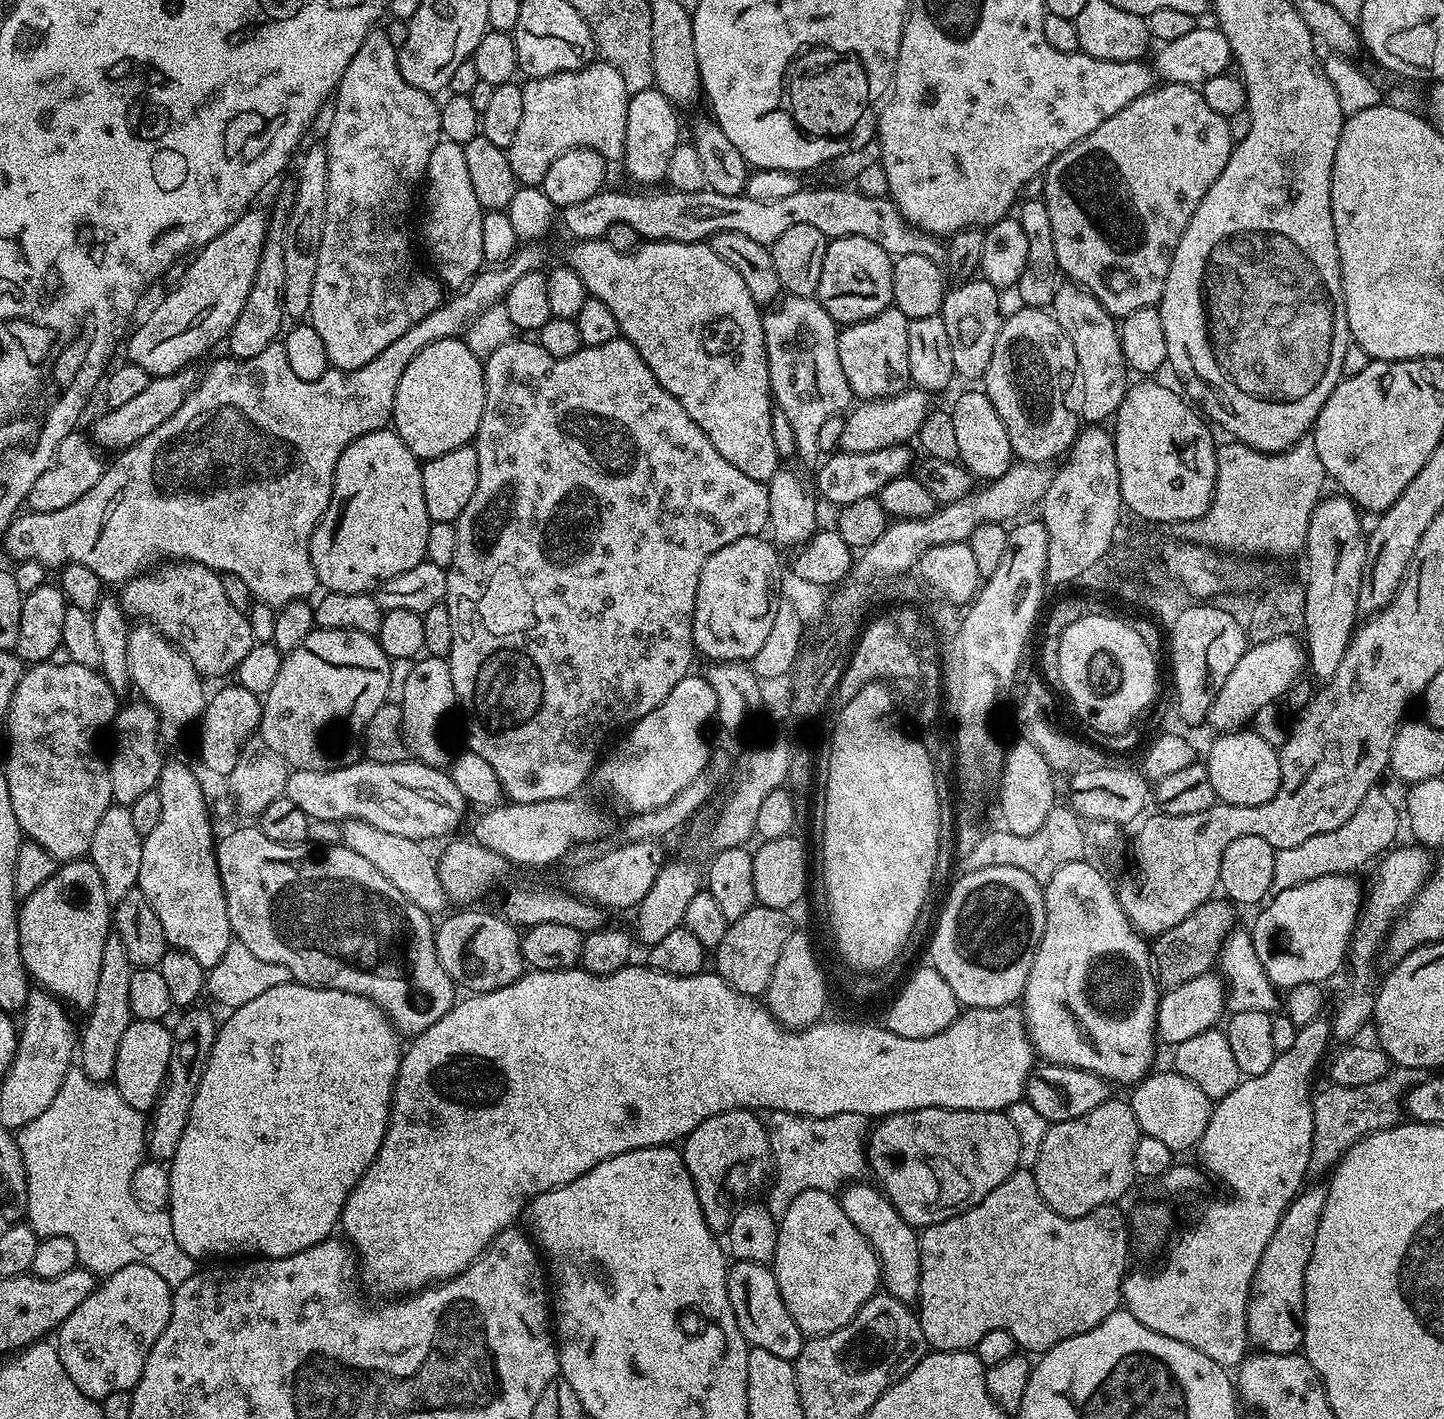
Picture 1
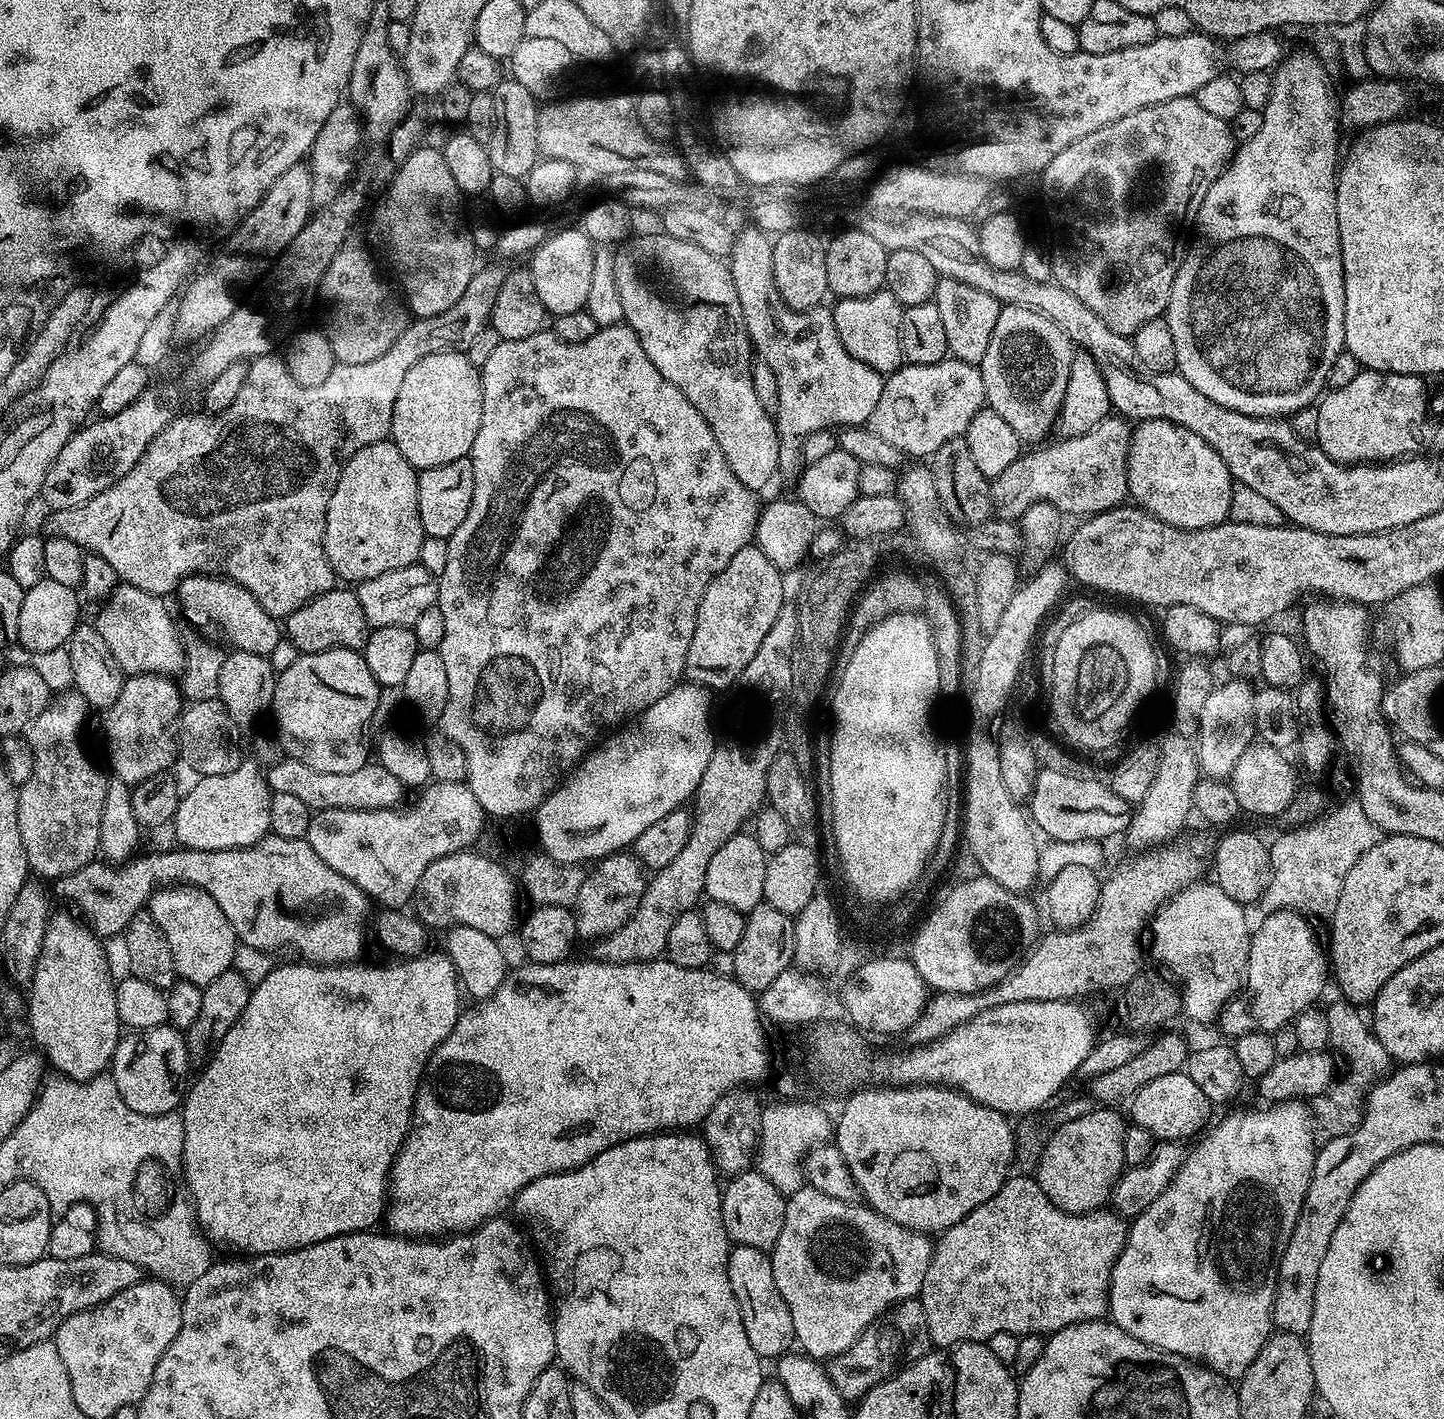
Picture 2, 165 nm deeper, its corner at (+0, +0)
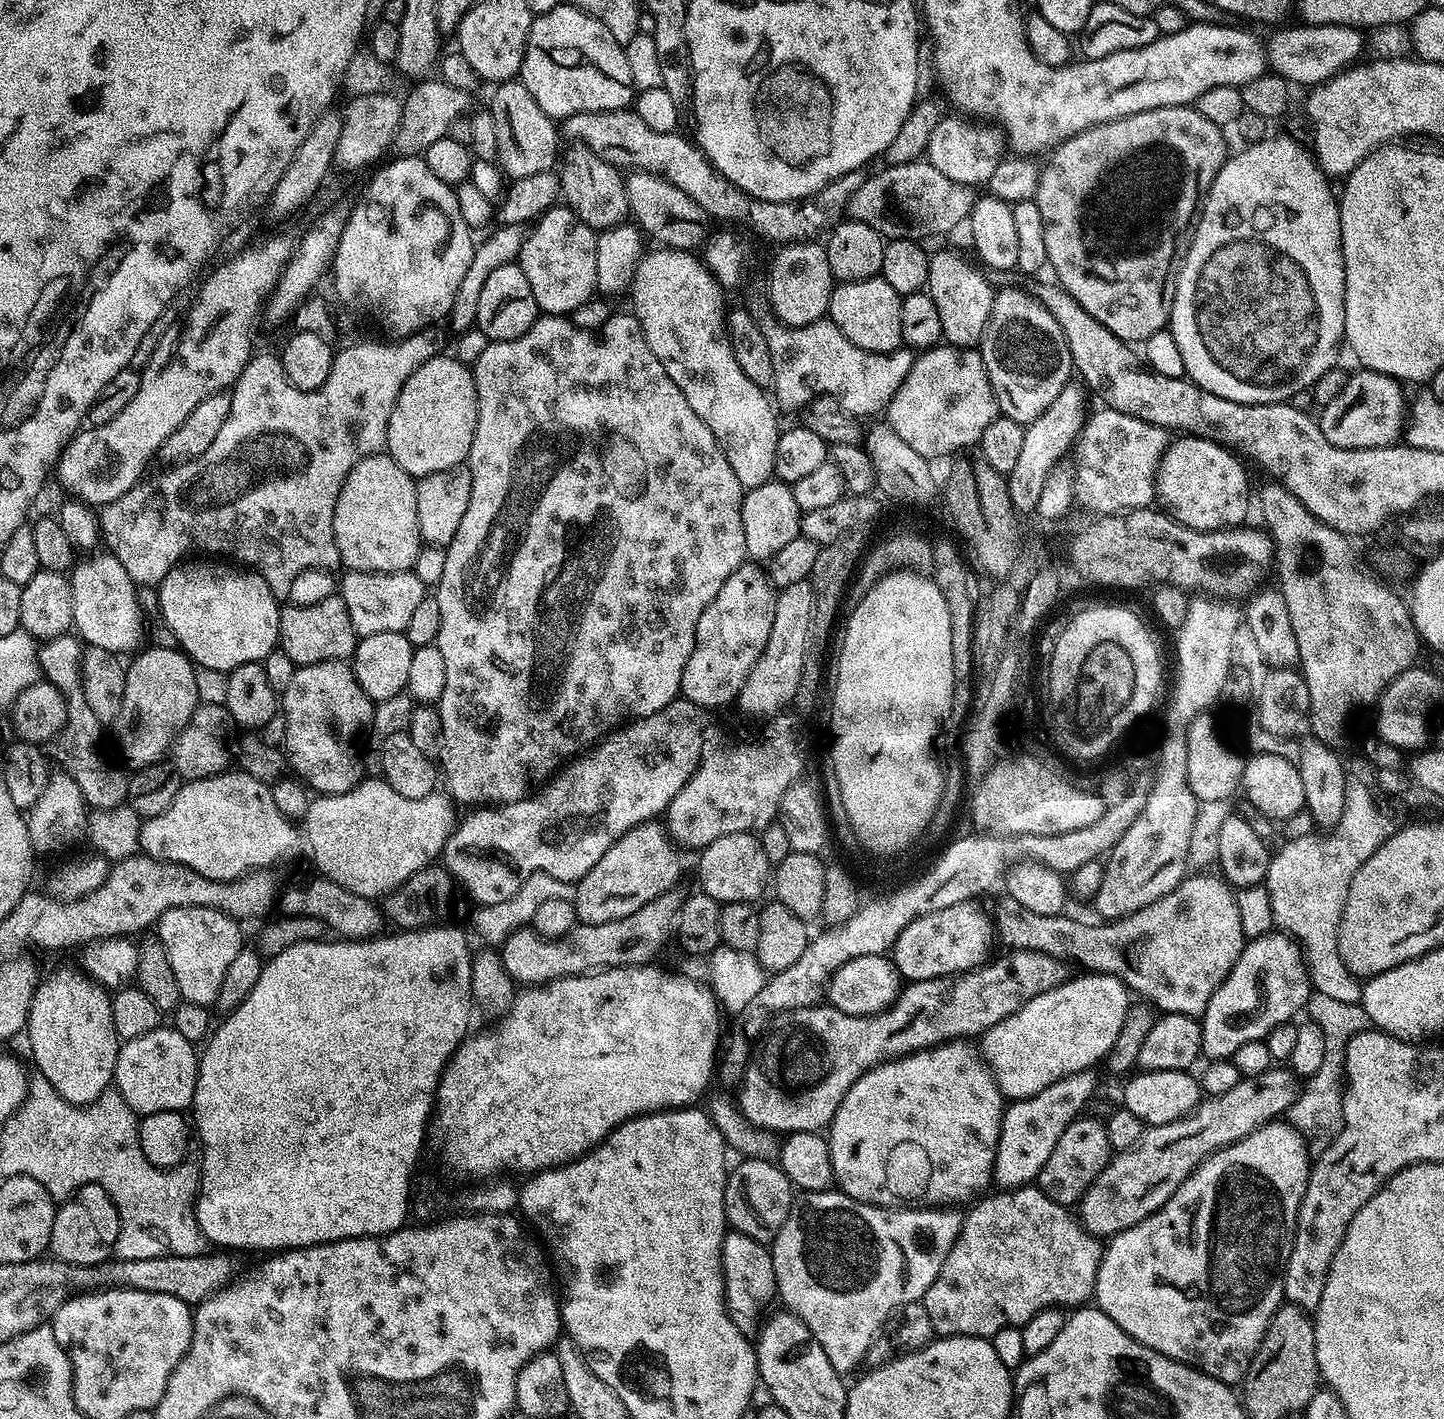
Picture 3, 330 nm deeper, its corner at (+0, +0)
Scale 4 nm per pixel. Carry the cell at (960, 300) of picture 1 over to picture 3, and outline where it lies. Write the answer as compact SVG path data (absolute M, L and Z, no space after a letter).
M940 248L928 257L926 291L930 298L934 298L934 307L938 309L938 318L942 321L942 337L954 348L976 348L986 330L986 318L990 318L994 287L983 276L985 273L973 264L952 248Z

